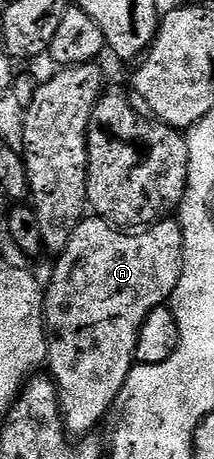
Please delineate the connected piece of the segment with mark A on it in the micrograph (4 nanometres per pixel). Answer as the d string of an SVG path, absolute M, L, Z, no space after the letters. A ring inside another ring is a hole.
M85 218L76 227L74 234L70 238L70 242L66 246L66 250L59 253L57 260L60 261L57 262L56 269L52 272L52 281L46 284L44 294L44 322L48 333L48 359L46 361L46 368L52 379L56 382L56 391L60 393L60 416L64 420L65 430L73 437L82 438L95 433L92 431L99 426L100 419L107 412L109 415L113 411L118 394L122 390L122 386L126 382L126 378L130 374L130 370L136 359L139 332L142 330L147 316L160 305L167 305L172 299L172 292L178 286L178 278L184 265L184 239L182 238L180 221L176 218L165 218L143 230L131 232L121 230L109 224L106 220Z

